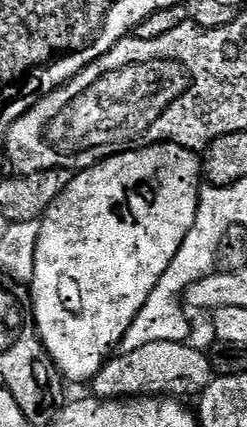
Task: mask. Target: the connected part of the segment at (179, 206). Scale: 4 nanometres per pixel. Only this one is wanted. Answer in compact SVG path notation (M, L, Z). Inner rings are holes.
M151 143L141 147L139 151L126 151L123 155L113 155L111 159L104 159L94 167L79 170L71 178L68 189L64 189L64 193L56 197L56 201L42 216L32 270L34 280L29 280L28 283L30 301L34 305L34 320L38 326L42 344L46 346L46 352L67 380L75 379L76 382L85 384L92 380L106 361L117 352L124 333L128 333L128 325L132 325L132 321L136 321L136 313L144 309L152 289L156 289L160 277L164 277L164 269L172 265L172 257L176 257L184 237L188 237L188 229L192 229L192 221L196 221L198 193L203 179L200 159L195 152L175 143Z

